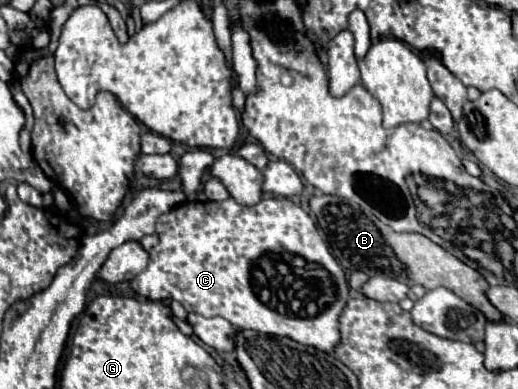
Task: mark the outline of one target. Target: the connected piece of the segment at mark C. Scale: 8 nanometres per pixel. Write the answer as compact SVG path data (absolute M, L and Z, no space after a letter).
M265 197L261 199L257 205L253 207L245 207L239 205L235 199L225 199L225 201L207 201L207 203L199 203L199 201L183 201L183 205L171 209L169 213L165 213L163 217L159 217L157 221L157 235L159 235L159 245L155 245L149 251L149 265L143 273L139 273L133 281L131 287L135 293L147 297L147 299L171 299L171 301L179 301L187 313L199 313L203 317L223 317L227 319L231 325L235 325L237 329L253 329L259 333L267 333L267 335L277 335L277 337L289 337L301 345L311 345L319 351L325 353L333 353L335 347L339 345L341 337L339 337L339 315L345 309L347 301L349 301L349 285L345 285L345 273L341 269L341 265L335 261L335 257L329 253L325 241L321 239L313 219L293 201L285 199L285 197Z

